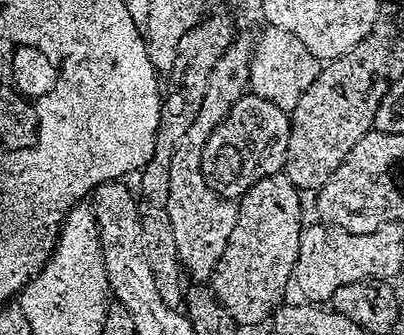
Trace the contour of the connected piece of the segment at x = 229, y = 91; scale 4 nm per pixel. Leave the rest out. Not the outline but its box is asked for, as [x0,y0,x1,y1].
[162,33,253,280]

